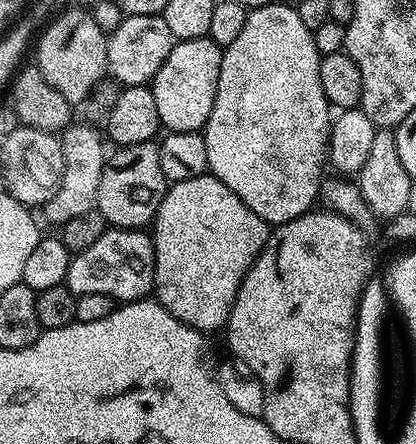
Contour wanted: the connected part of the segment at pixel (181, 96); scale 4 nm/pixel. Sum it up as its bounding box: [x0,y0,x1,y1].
[150,36,224,133]

